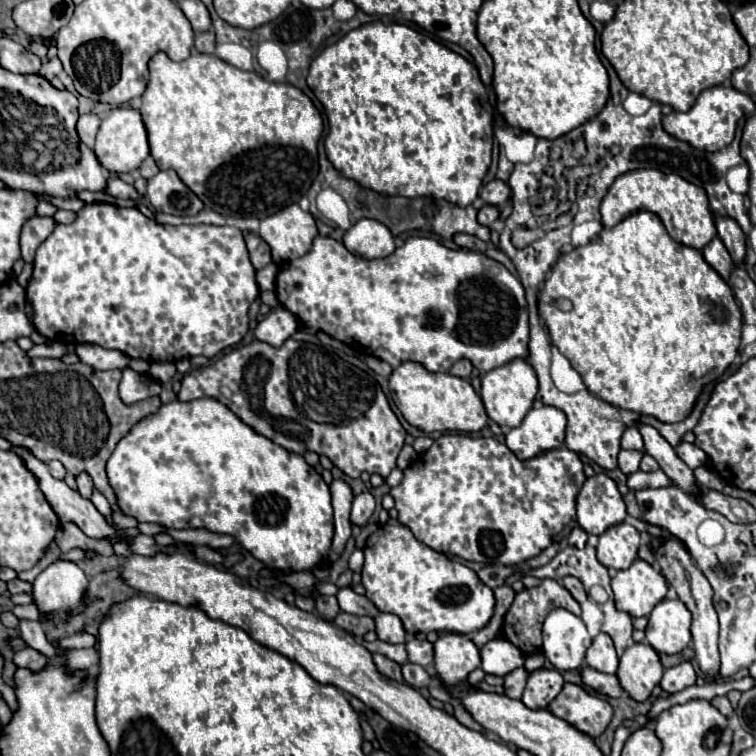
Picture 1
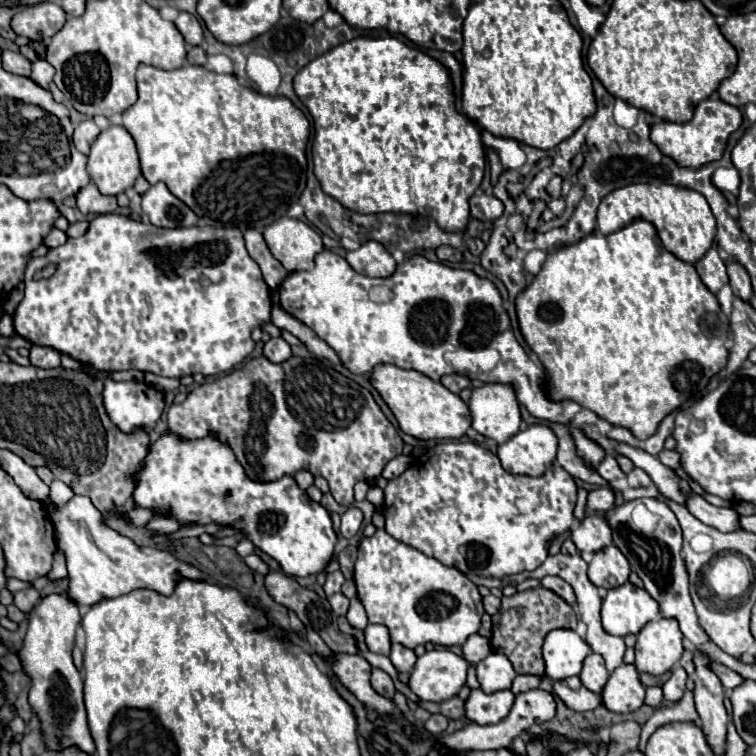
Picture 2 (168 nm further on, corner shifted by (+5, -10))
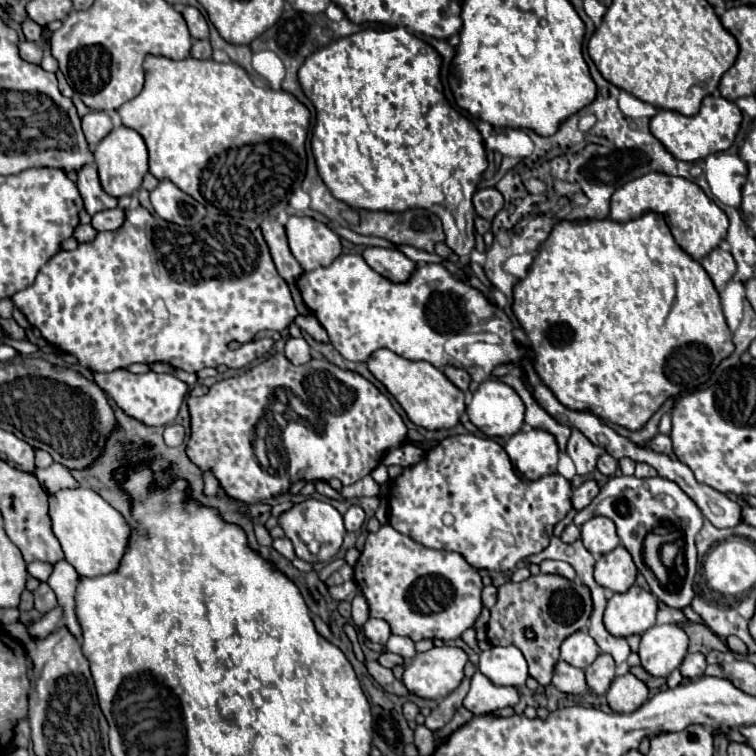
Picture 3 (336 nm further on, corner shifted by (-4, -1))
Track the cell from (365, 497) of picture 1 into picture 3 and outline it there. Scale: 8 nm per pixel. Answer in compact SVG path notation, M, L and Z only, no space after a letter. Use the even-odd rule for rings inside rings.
M351 505L347 509L347 513L343 515L343 519L345 519L345 529L347 531L357 531L365 523L365 511L359 505Z

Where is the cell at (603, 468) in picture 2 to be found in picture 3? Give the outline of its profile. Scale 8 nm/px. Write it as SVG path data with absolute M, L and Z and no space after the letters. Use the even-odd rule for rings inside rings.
M605 453L605 455L601 455L599 457L599 463L597 463L597 469L603 473L603 475L613 475L615 473L615 469L619 467L619 461L613 457L613 455L609 455L609 453Z

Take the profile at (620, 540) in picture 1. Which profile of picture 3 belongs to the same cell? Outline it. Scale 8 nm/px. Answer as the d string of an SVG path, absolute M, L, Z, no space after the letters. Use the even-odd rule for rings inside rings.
M623 545L601 555L595 563L595 581L615 593L627 591L635 583L637 567Z

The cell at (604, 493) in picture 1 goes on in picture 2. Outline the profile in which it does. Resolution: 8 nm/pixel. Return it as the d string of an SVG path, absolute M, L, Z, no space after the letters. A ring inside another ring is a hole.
M588 514L580 526L572 530L572 542L580 552L598 552L612 544L612 532L602 516Z

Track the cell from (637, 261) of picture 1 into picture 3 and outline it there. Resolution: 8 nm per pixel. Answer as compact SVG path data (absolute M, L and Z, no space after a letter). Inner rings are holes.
M645 213L625 223L561 221L539 247L527 277L515 285L513 297L513 313L533 349L533 367L553 395L569 409L593 411L633 431L643 429L669 397L707 383L717 365L735 351L715 285L701 263L675 243L659 213Z

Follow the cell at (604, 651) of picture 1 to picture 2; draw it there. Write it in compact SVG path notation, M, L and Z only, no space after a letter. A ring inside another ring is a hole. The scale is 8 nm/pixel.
M598 654L586 656L584 668L582 668L582 672L580 672L580 680L582 680L582 684L584 684L588 690L592 690L592 692L596 692L596 694L602 692L606 680L608 680L608 672L606 672L606 666L604 666L602 656L598 656Z

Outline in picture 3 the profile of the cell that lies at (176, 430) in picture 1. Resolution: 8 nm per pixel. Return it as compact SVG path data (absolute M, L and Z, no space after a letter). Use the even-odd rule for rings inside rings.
M305 499L301 503L295 503L291 509L279 515L277 523L285 531L285 537L293 543L295 555L307 563L331 561L337 555L345 537L345 525L341 513L333 505L319 499Z

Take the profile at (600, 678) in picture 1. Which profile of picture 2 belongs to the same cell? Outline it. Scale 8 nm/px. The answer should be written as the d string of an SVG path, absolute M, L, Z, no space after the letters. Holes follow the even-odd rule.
M578 676L566 678L566 680L556 680L554 682L554 694L572 710L584 712L584 710L594 710L602 698L594 692L590 692Z

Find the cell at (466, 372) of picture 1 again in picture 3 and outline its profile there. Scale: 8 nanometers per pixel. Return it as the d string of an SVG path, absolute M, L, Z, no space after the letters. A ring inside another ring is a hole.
M445 367L443 369L443 373L449 377L449 381L453 383L453 385L457 385L461 391L469 391L469 383L471 383L471 377L469 377L469 373L465 371L465 369L461 369L461 367Z

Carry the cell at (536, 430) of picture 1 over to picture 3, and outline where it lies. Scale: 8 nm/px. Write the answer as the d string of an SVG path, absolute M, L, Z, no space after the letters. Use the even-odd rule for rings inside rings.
M529 429L515 433L507 443L505 451L525 479L539 479L557 471L559 447L555 435L543 429Z

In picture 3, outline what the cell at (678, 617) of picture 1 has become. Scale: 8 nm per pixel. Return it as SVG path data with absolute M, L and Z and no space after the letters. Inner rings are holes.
M653 625L641 635L639 657L641 665L655 677L667 677L677 669L687 655L689 637L683 627L671 625Z

